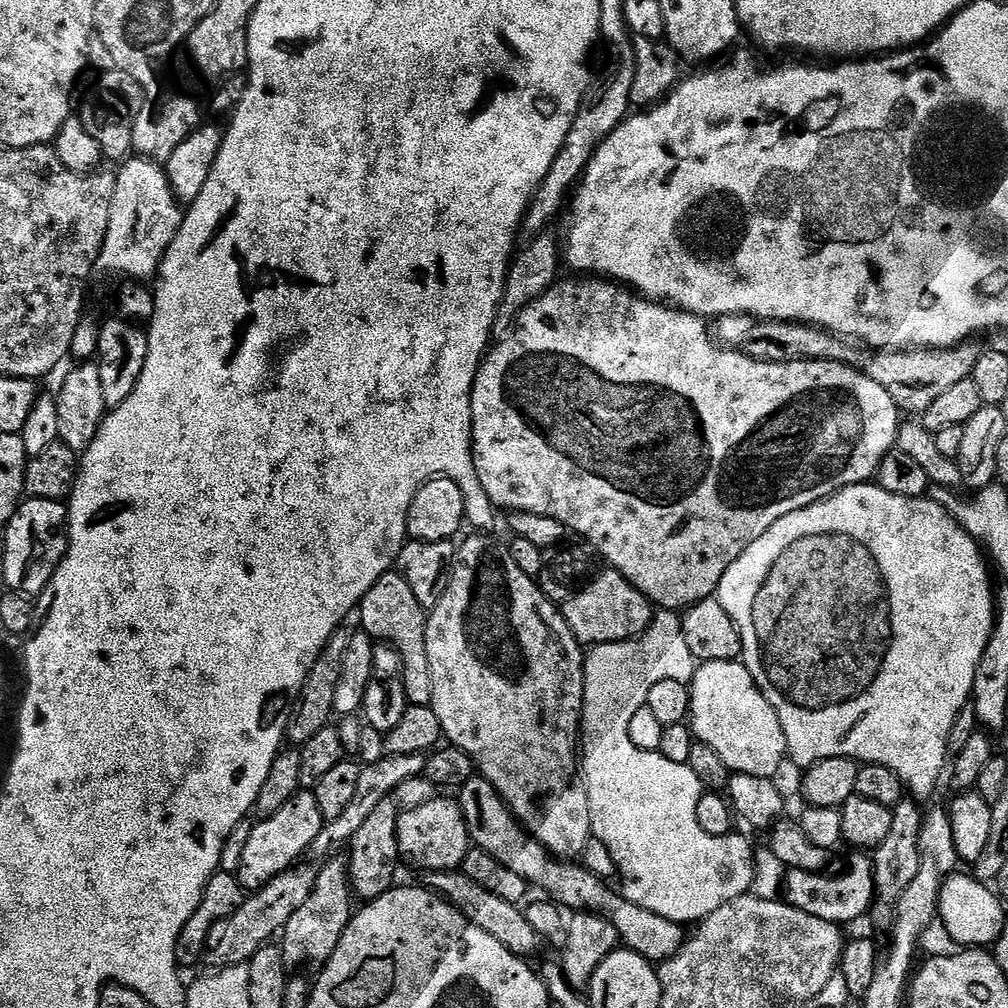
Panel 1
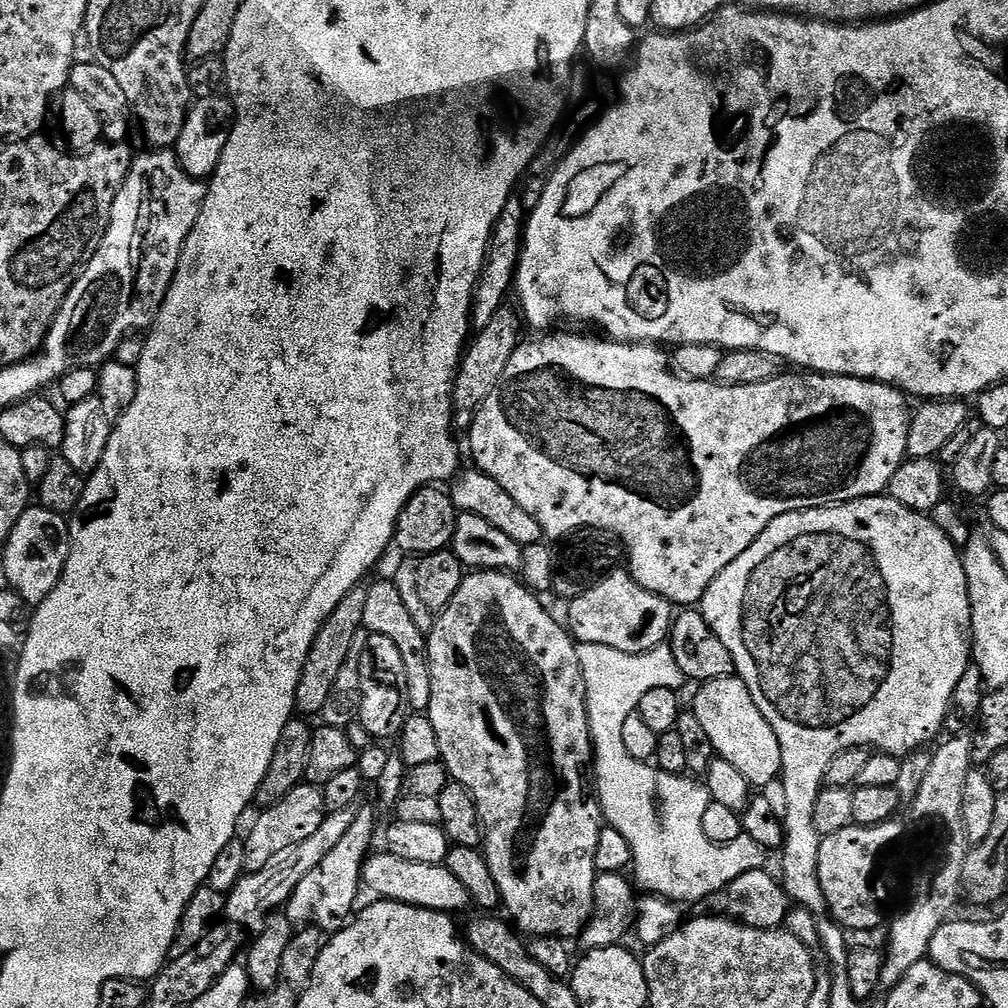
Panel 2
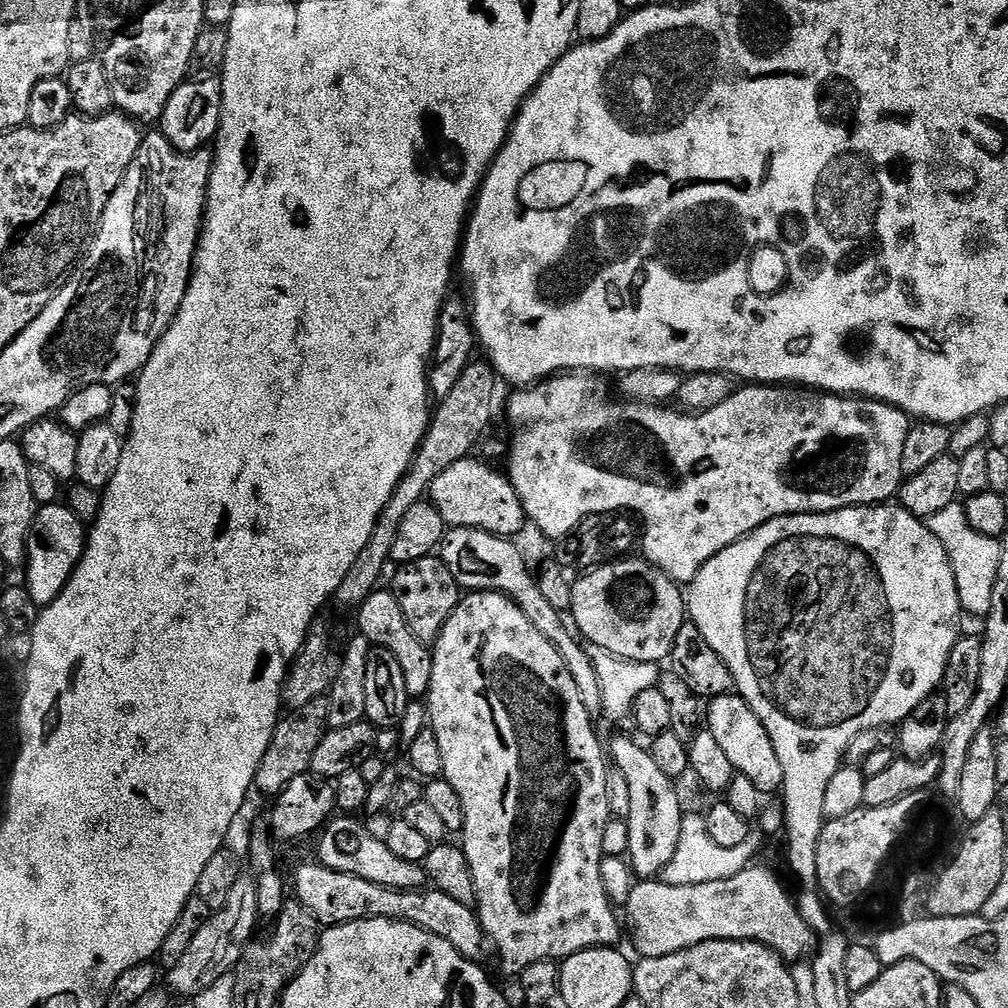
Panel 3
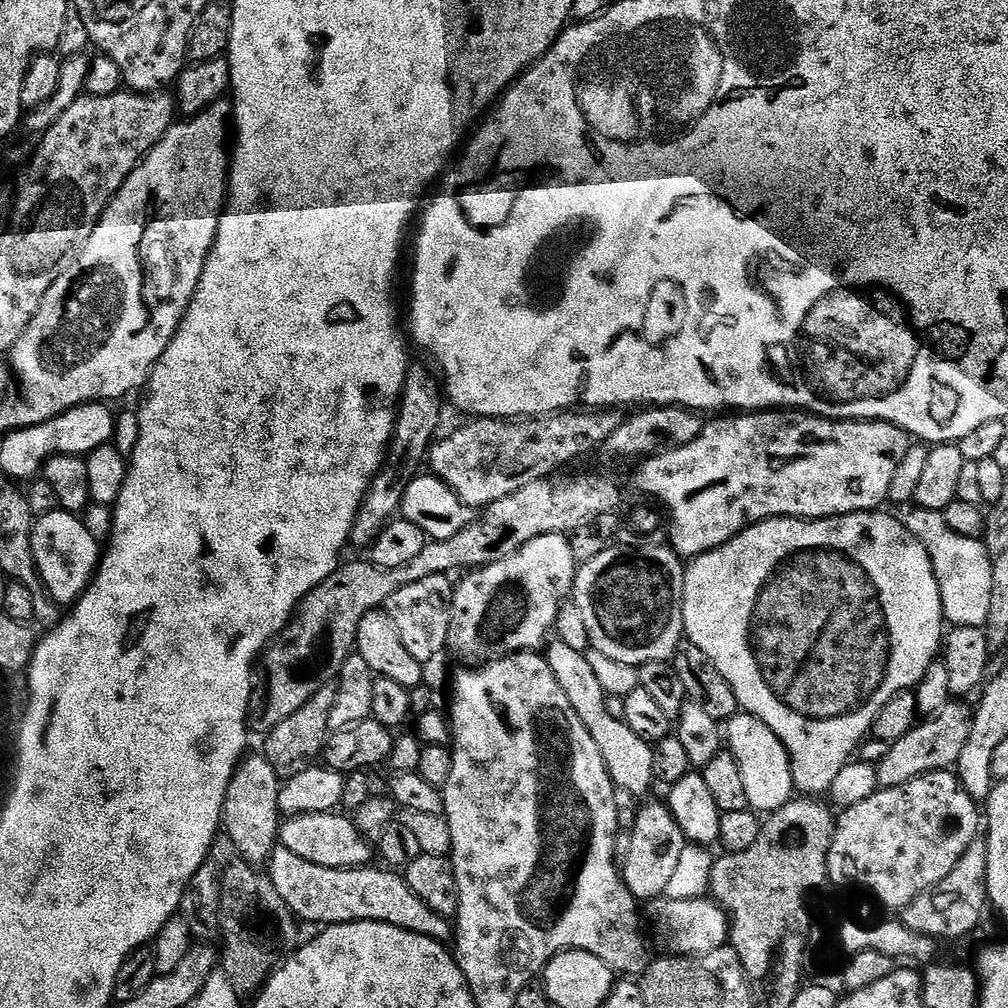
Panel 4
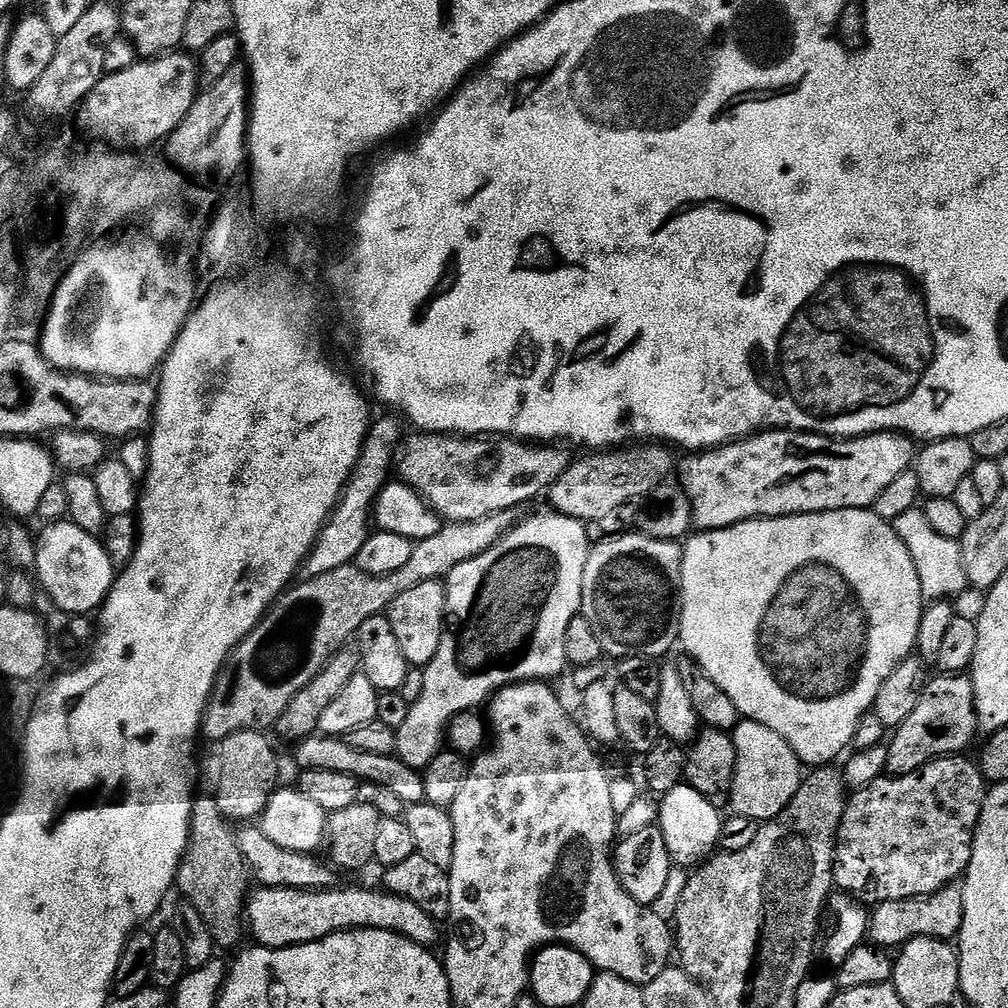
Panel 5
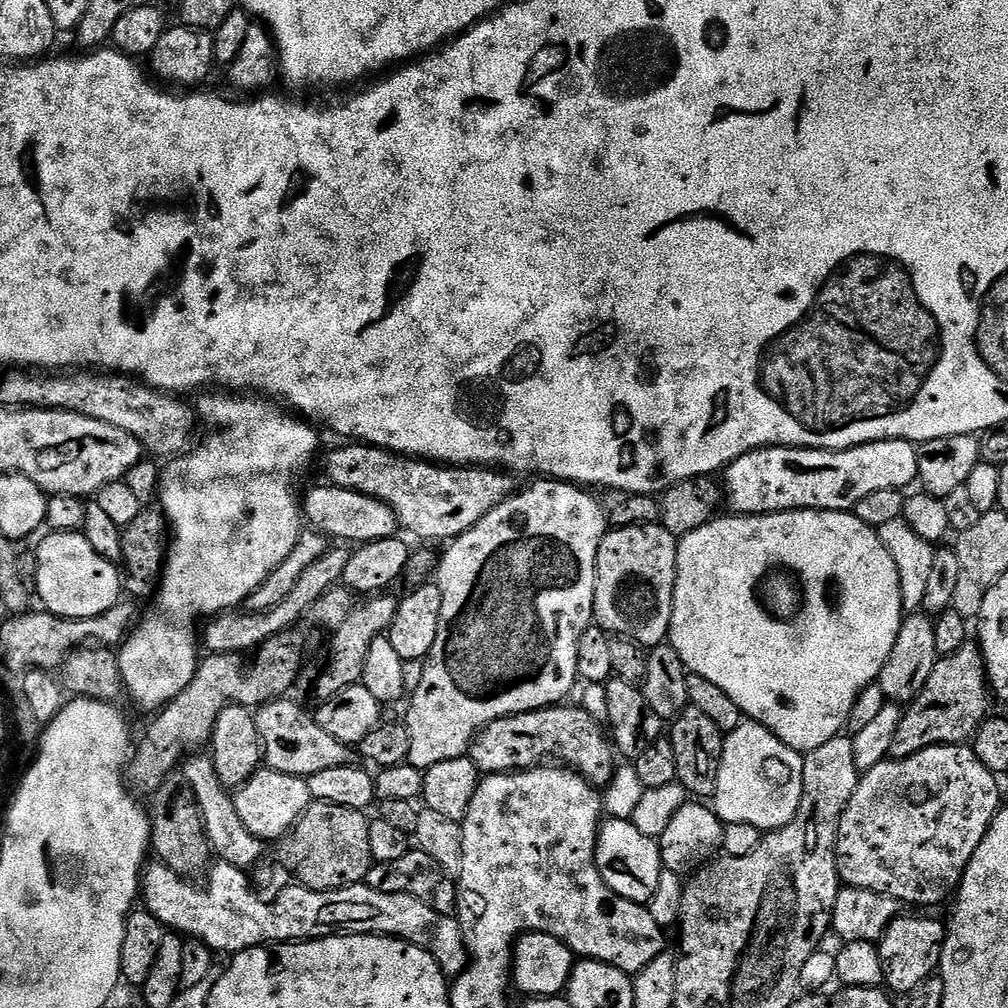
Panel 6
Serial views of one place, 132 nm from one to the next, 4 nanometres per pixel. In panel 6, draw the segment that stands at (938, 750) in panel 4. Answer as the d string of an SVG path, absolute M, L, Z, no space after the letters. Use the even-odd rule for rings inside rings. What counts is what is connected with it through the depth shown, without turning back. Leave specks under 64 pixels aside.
M966 643L962 650L941 656L920 697L903 709L898 734L894 734L891 759L905 760L918 754L918 750L939 744L968 744L990 715L988 700L988 672L984 668L984 656L975 643Z

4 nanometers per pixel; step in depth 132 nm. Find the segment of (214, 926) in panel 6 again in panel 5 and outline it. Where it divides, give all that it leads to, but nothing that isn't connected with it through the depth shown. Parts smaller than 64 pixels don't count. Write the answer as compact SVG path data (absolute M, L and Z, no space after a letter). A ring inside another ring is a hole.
M257 887L247 897L245 905L246 924L249 933L261 947L266 948L293 948L296 944L309 944L315 940L324 940L335 932L342 932L354 928L373 928L374 930L386 930L397 932L416 944L432 946L439 938L440 932L438 922L422 906L410 902L410 898L395 896L392 892L377 890L371 892L368 888L344 888L341 892L337 890L315 890L300 888L266 888Z

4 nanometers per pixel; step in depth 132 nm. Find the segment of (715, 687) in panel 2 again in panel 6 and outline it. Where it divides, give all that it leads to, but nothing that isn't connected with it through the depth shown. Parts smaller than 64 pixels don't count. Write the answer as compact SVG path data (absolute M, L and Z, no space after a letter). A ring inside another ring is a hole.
M741 722L724 738L714 811L724 824L746 822L761 830L786 827L802 802L804 756L755 722Z

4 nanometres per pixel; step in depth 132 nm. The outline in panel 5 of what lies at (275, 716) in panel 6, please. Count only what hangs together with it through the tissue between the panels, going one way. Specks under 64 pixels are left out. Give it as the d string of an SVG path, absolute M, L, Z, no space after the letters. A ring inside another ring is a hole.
M323 734L308 736L299 741L296 752L297 769L307 770L334 770L334 774L350 774L356 780L375 784L377 789L389 792L396 800L401 800L401 805L423 804L424 778L417 769L406 766L396 759L395 755L383 756L382 754L366 754L362 750L354 750L347 739L333 738Z

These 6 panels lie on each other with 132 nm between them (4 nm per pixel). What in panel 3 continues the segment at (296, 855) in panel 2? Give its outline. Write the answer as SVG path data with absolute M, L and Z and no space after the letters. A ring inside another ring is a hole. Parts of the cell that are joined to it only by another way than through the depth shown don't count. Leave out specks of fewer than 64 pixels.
M242 874L231 887L226 904L210 917L206 926L202 926L202 930L198 930L198 934L194 934L194 942L190 942L190 946L186 950L186 954L182 954L178 966L167 969L166 975L168 975L169 984L167 987L173 993L176 991L180 996L194 998L198 994L202 994L202 990L206 990L206 986L214 986L214 982L218 982L218 978L229 975L235 969L240 955L244 953L245 948L253 939L252 931L255 930L256 924L258 925L256 876Z

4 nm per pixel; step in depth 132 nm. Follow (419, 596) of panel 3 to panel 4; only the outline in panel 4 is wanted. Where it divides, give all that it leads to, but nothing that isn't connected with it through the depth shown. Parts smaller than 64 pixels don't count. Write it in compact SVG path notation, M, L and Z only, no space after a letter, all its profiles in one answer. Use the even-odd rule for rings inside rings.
M431 576L418 582L410 582L410 586L402 586L402 590L394 590L385 602L383 611L387 612L390 622L394 622L402 643L406 645L415 660L422 665L431 665L435 656L440 656L448 648L448 635L452 625L452 599L456 593L453 581L448 576Z

